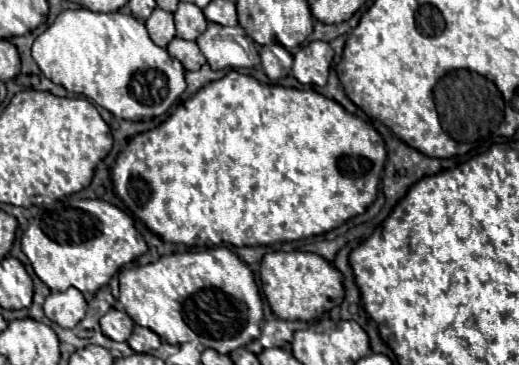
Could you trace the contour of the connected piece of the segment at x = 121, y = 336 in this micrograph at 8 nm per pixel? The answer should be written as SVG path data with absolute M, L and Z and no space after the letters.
M112 308L112 310L108 310L108 314L104 314L100 318L100 326L108 338L112 338L116 342L126 342L128 336L132 334L134 322L126 312Z

